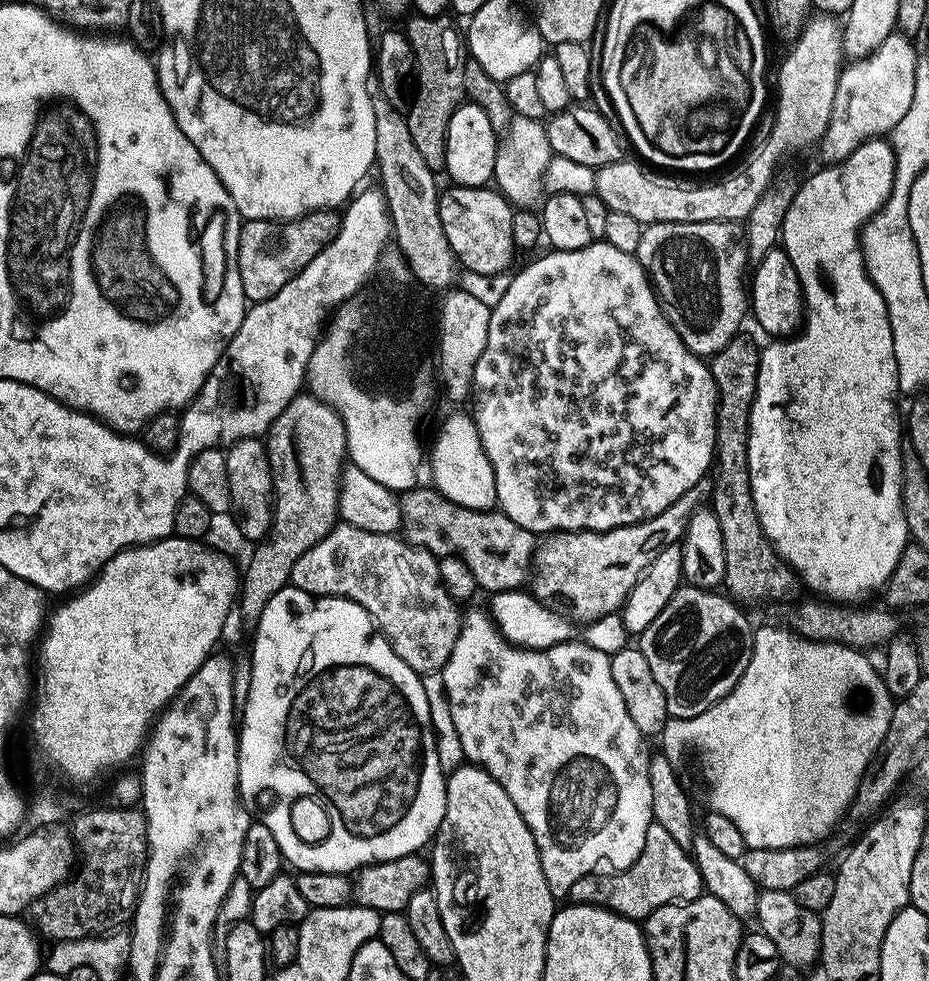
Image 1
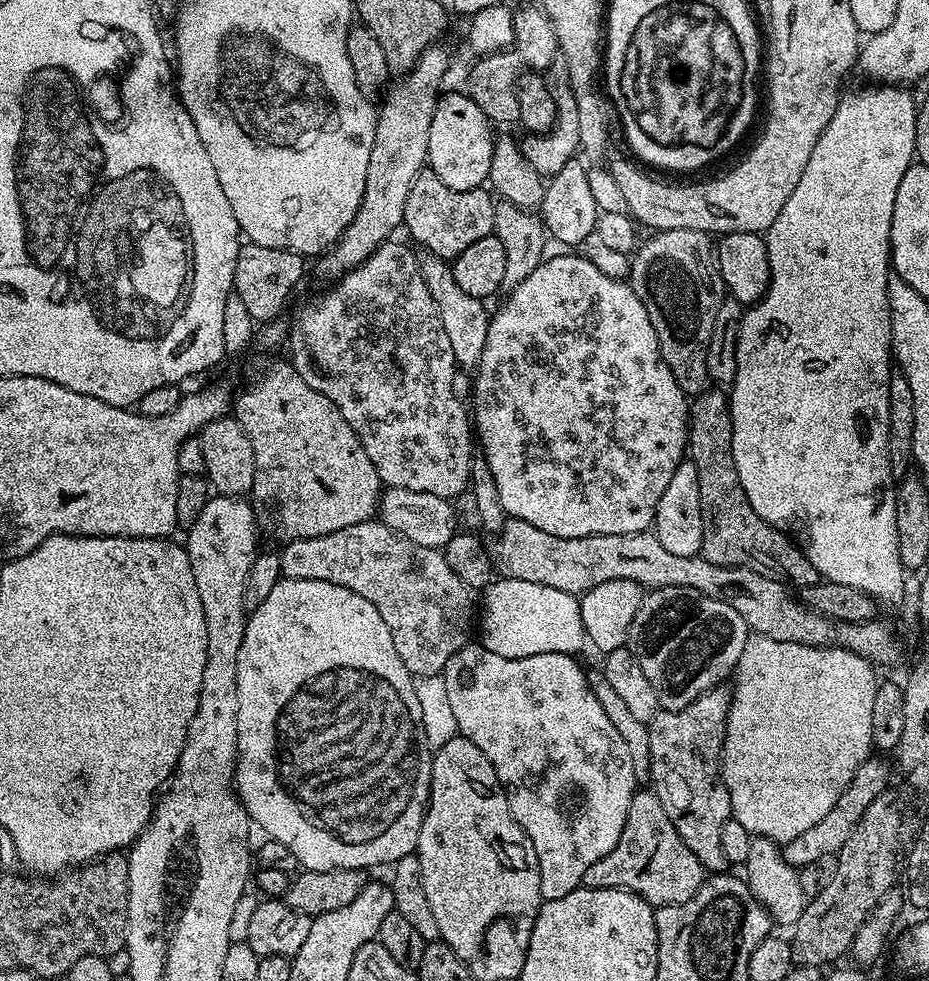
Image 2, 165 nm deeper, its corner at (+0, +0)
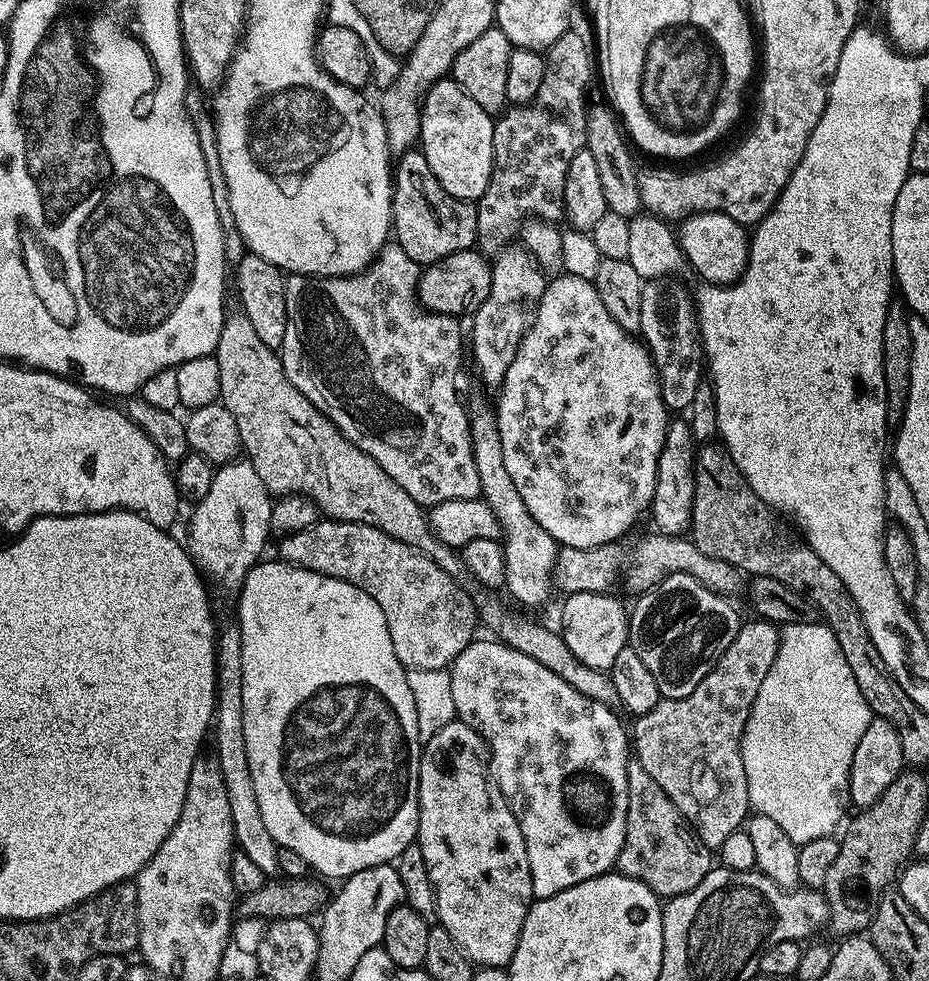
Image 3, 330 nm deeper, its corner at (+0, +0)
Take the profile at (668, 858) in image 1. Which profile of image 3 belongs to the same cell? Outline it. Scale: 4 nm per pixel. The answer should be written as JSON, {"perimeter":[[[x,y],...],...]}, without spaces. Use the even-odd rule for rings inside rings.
{"perimeter":[[[629,759],[626,766],[626,790],[628,791],[626,838],[620,856],[616,859],[616,868],[620,875],[629,876],[642,882],[661,898],[681,896],[694,890],[694,886],[698,886],[698,882],[702,882],[702,878],[706,878],[706,874],[714,867],[713,849],[707,848],[697,838],[695,832],[686,823],[683,814],[678,810],[678,806],[674,806],[674,802],[670,802],[666,790],[662,790],[662,786],[658,786],[658,782],[654,782],[654,778],[650,778],[646,766],[642,766],[642,762],[638,759]]]}

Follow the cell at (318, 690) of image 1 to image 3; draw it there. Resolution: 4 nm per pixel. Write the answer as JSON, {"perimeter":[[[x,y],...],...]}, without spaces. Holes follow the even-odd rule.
{"perimeter":[[[283,562],[275,563],[255,564],[246,574],[238,592],[240,595],[238,623],[242,634],[242,734],[246,734],[246,758],[250,758],[250,775],[254,778],[254,794],[258,797],[258,806],[262,810],[262,819],[266,822],[266,830],[270,830],[277,846],[295,850],[301,858],[306,858],[308,867],[313,873],[321,872],[324,876],[347,878],[358,874],[358,870],[366,870],[370,866],[392,864],[396,857],[402,854],[402,850],[406,850],[406,846],[410,846],[416,840],[416,831],[420,821],[420,754],[422,751],[422,741],[418,738],[418,714],[414,714],[414,697],[410,694],[410,685],[406,683],[404,663],[400,661],[398,654],[394,654],[394,642],[390,642],[390,630],[386,626],[386,614],[382,614],[382,606],[378,606],[378,602],[374,602],[374,598],[370,598],[370,594],[358,590],[358,586],[354,586],[350,582],[323,576],[305,568],[289,566]]]}

